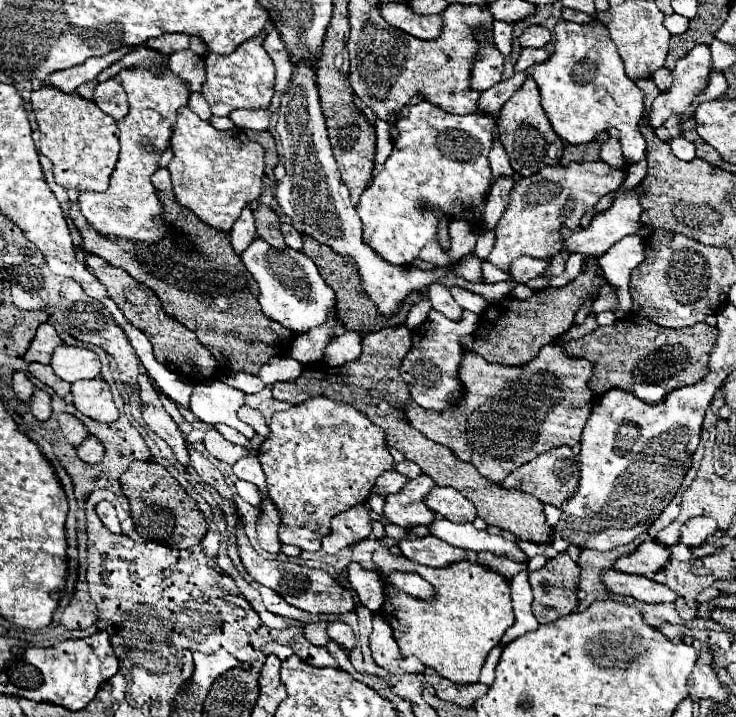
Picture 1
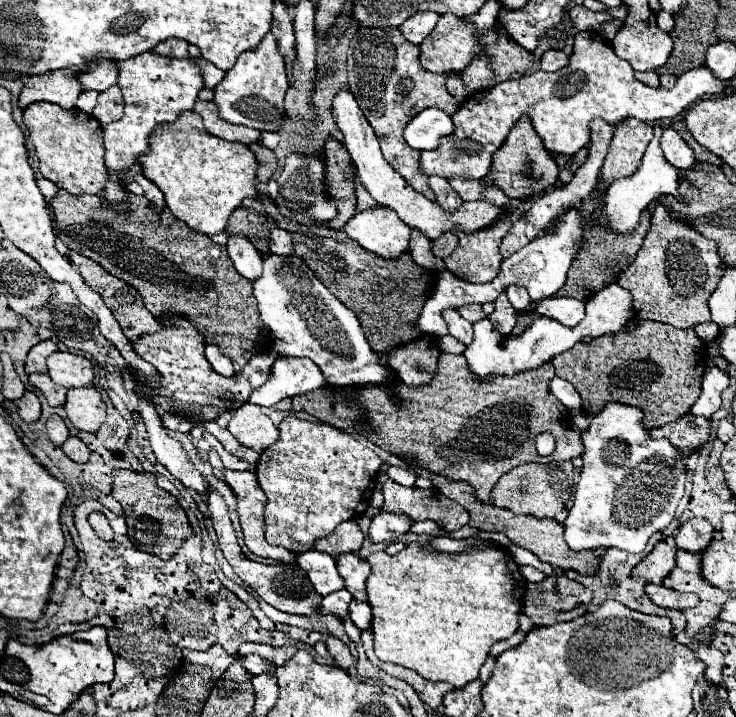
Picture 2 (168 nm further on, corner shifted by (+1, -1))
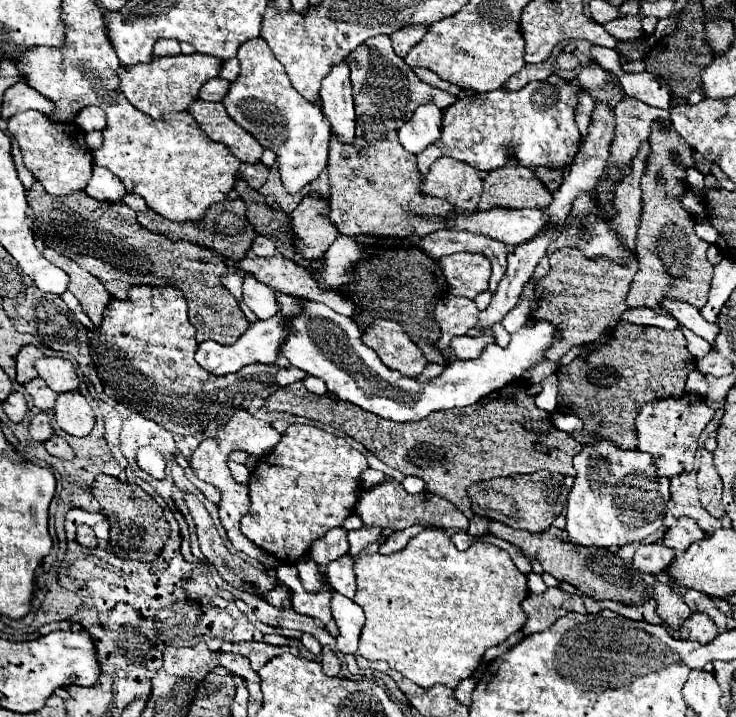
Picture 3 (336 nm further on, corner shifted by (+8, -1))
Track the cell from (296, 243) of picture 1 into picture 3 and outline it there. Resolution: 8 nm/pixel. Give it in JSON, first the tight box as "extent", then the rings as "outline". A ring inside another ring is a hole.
{"extent":[252,235,276,257],"outline":[[[256,235],[254,243],[252,243],[252,253],[262,255],[262,257],[272,257],[272,255],[276,255],[276,245],[268,237]]]}

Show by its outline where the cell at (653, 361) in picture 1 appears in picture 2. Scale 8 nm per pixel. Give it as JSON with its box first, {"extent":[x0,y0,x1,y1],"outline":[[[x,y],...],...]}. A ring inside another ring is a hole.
{"extent":[555,317,707,427],"outline":[[[633,317],[623,329],[615,335],[603,335],[603,339],[593,339],[591,343],[577,343],[571,351],[555,357],[555,373],[557,377],[569,381],[581,395],[583,411],[589,415],[597,415],[607,403],[625,403],[635,405],[645,413],[645,427],[661,427],[671,419],[687,413],[691,405],[697,401],[701,393],[701,379],[707,363],[707,347],[695,335],[693,329],[675,329],[665,323],[647,321]]]}

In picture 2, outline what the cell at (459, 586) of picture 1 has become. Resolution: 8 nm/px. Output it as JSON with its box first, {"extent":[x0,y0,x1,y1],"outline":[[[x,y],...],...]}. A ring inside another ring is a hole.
{"extent":[367,541,527,689],"outline":[[[413,541],[401,553],[393,555],[393,557],[387,555],[385,551],[379,551],[379,553],[371,553],[367,557],[367,561],[371,563],[371,575],[367,579],[367,603],[373,609],[373,625],[371,625],[371,631],[373,631],[373,649],[375,649],[375,655],[381,661],[403,665],[407,669],[419,671],[419,675],[423,675],[423,679],[429,679],[429,681],[447,681],[447,683],[455,685],[457,689],[461,689],[469,681],[475,681],[479,677],[479,669],[485,663],[485,659],[489,657],[491,645],[497,643],[497,641],[501,641],[501,639],[511,637],[519,629],[519,615],[523,613],[521,601],[523,601],[527,583],[523,583],[523,575],[519,571],[519,565],[513,561],[513,557],[509,555],[509,551],[505,547],[479,541],[479,549],[471,549],[471,551],[465,551],[465,553],[443,553],[443,551],[433,551],[431,545],[429,545],[429,541]]]}

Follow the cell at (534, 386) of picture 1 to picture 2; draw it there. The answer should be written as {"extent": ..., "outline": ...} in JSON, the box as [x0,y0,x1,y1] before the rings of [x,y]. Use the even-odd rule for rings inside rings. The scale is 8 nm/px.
{"extent":[355,353,583,503],"outline":[[[443,353],[439,357],[435,379],[431,379],[429,385],[419,385],[419,387],[407,387],[403,383],[397,385],[397,391],[401,395],[399,409],[393,405],[389,389],[363,387],[355,397],[355,403],[359,403],[367,411],[361,421],[361,433],[377,447],[393,453],[395,457],[407,463],[413,461],[435,475],[447,477],[449,481],[469,483],[475,489],[475,497],[481,503],[489,503],[491,489],[495,487],[499,477],[511,471],[513,467],[523,465],[523,463],[571,461],[583,453],[581,435],[569,427],[571,425],[569,411],[549,391],[549,381],[553,377],[555,377],[553,365],[545,363],[543,367],[535,371],[525,371],[523,375],[495,377],[487,383],[479,383],[477,379],[471,379],[471,373],[467,371],[467,361],[463,359],[463,355]],[[543,431],[553,433],[557,441],[557,451],[549,457],[541,457],[535,451],[535,437]]]}

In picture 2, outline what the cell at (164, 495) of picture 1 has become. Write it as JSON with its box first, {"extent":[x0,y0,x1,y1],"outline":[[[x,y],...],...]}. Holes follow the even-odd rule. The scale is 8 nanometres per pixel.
{"extent":[111,469,191,561],"outline":[[[119,469],[113,473],[111,495],[123,507],[123,517],[127,521],[127,537],[131,539],[135,549],[157,555],[163,561],[167,561],[183,545],[183,541],[191,535],[191,525],[187,521],[185,511],[179,507],[173,495],[157,487],[155,475]]]}

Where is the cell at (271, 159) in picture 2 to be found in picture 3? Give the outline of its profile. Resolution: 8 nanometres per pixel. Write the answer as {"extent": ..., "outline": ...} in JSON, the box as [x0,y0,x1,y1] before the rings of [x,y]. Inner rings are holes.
{"extent":[240,163,268,189],"outline":[[[242,163],[240,165],[240,177],[252,187],[252,189],[260,189],[266,179],[268,179],[268,167],[264,163]]]}

